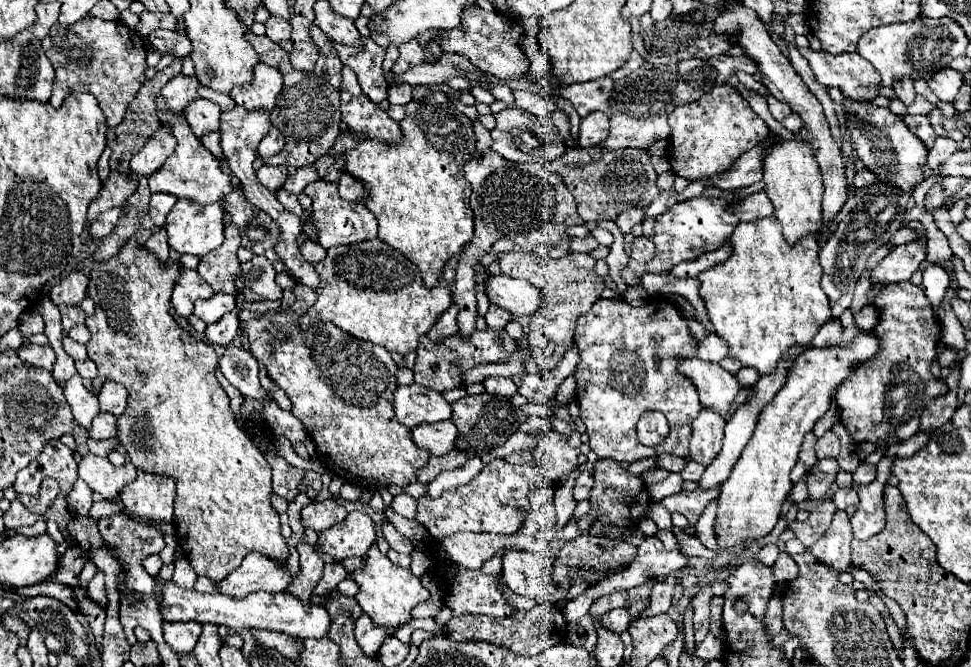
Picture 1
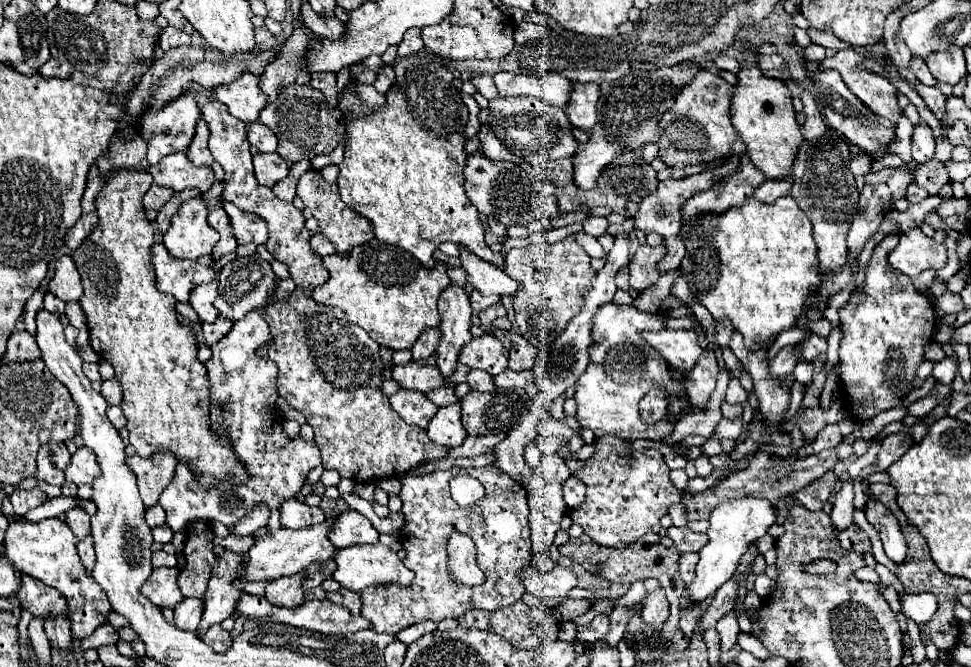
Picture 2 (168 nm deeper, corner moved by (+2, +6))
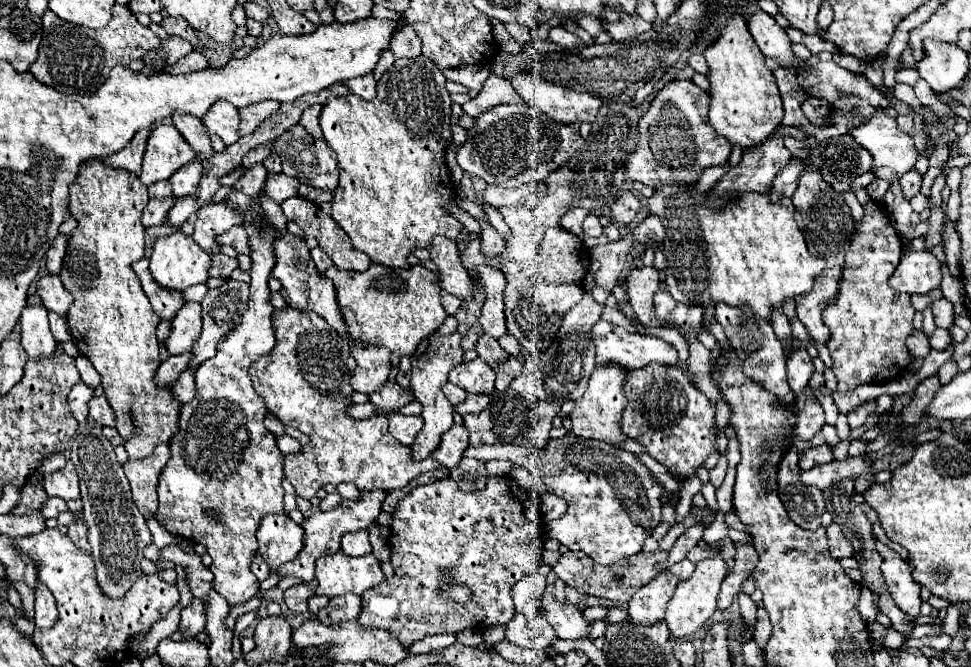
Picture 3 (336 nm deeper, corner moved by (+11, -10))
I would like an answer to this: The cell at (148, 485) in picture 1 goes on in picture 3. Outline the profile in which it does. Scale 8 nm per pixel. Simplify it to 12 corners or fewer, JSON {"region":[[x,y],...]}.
{"region":[[168,444],[154,456],[128,460],[122,468],[140,514],[158,508],[156,484],[170,458]]}

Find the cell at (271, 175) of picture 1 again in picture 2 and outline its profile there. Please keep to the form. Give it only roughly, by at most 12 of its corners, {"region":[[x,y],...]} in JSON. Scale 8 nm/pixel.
{"region":[[255,154],[255,178],[263,186],[283,180],[289,166],[273,154]]}

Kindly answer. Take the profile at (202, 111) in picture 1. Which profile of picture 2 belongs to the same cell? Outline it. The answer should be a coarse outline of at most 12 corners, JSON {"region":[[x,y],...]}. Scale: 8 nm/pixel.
{"region":[[199,120],[187,158],[195,166],[211,166],[215,160],[207,148],[209,128]]}

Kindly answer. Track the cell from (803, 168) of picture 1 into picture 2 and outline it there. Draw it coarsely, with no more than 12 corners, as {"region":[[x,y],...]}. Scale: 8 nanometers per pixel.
{"region":[[747,54],[731,124],[767,180],[793,170],[801,144],[785,82]]}

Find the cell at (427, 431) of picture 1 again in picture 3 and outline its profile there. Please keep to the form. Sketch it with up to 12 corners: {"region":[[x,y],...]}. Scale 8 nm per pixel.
{"region":[[458,424],[444,432],[430,452],[450,470],[468,448],[468,432]]}

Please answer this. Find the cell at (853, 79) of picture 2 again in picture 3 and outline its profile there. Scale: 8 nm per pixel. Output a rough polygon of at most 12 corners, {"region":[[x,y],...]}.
{"region":[[876,108],[850,130],[890,182],[916,164],[914,140]]}

